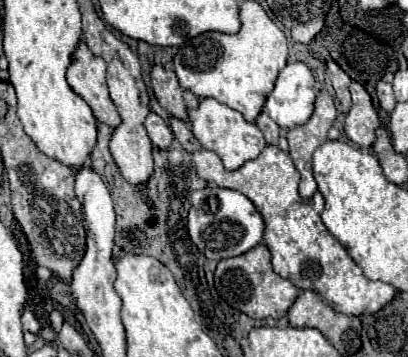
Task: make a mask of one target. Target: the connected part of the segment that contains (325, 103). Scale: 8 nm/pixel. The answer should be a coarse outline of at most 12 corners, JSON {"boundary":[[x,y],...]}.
{"boundary":[[320,90],[314,114],[288,130],[300,196],[316,192],[312,154],[336,120],[334,99]]}

